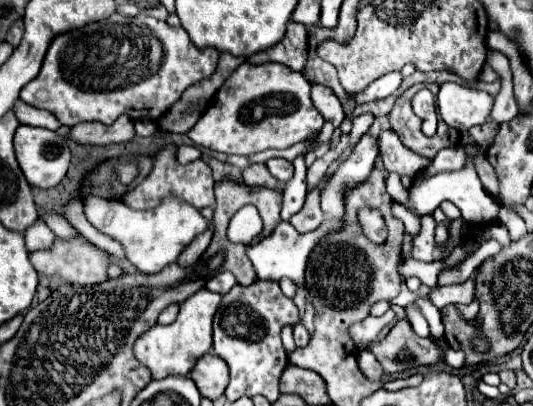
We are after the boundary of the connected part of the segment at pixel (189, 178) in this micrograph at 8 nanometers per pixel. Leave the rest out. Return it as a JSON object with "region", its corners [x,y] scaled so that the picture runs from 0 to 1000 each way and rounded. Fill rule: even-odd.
{"region":[[[313,360],[291,384],[287,419],[276,433],[276,443],[268,443],[250,473],[242,473],[231,488],[231,498],[238,498],[246,512],[287,512],[313,478],[328,478],[328,483],[343,488],[351,502],[366,507],[370,517],[377,517],[385,507],[400,507],[403,502],[403,478],[400,478],[396,414],[381,394],[362,394],[355,404],[336,404],[328,394],[328,360]]]}

